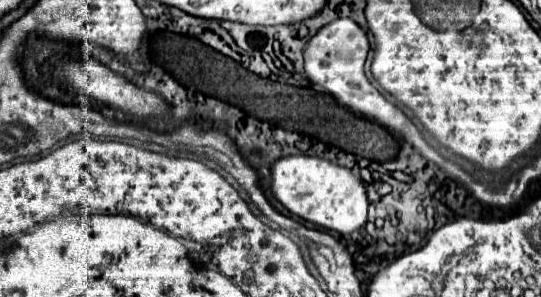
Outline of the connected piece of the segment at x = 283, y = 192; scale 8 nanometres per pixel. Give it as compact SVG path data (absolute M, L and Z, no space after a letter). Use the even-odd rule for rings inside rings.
M287 155L269 163L271 173L271 191L277 201L293 215L321 225L329 231L349 235L357 231L367 221L367 191L351 171L345 167L333 165L327 159L309 157L309 155Z

